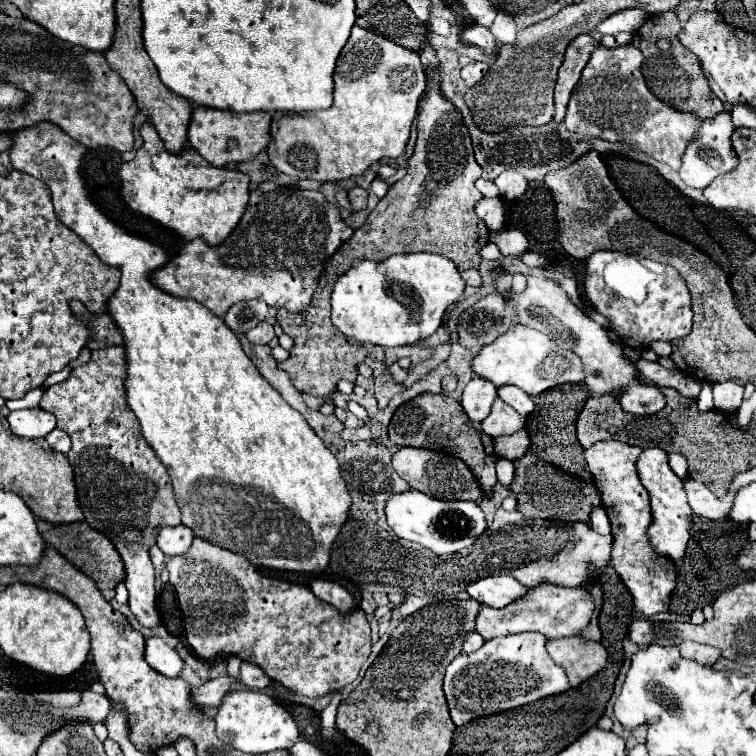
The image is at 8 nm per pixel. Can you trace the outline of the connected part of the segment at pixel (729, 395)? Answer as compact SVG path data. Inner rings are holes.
M734 381L714 385L714 407L720 411L736 411L744 399L744 387Z

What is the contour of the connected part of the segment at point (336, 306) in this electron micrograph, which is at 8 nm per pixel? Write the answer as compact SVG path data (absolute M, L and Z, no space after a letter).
M432 253L392 255L382 263L362 259L338 277L332 289L332 323L350 341L380 347L412 345L430 337L450 305L460 301L466 283L456 265Z

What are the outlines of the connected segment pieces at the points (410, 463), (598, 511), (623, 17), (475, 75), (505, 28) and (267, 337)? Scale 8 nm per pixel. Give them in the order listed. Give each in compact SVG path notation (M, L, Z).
M402 447L394 457L392 457L392 467L394 471L416 491L426 493L430 497L436 499L444 499L444 501L480 501L484 497L482 485L478 483L478 479L474 477L474 473L470 471L470 467L448 453L438 453L438 451L430 451L430 449L414 449L414 447Z
M594 507L592 513L590 513L590 527L600 533L600 535L610 535L610 521L608 521L608 515L602 507Z
M624 9L624 11L618 11L618 13L606 17L604 21L600 21L596 25L596 31L600 35L616 35L620 31L636 31L644 25L646 19L648 19L648 13L642 9Z
M478 61L478 63L470 63L462 69L462 79L466 81L468 87L474 87L476 83L482 81L482 77L488 71L488 63L486 61Z
M498 13L496 19L494 19L494 25L490 27L492 35L496 37L498 43L502 45L514 45L516 43L516 23L514 23L514 17L508 15L508 13Z
M262 321L262 323L256 325L254 329L250 329L250 331L246 333L246 337L248 337L252 343L256 343L256 345L266 345L266 343L270 343L270 341L274 339L274 327L268 325L266 321Z

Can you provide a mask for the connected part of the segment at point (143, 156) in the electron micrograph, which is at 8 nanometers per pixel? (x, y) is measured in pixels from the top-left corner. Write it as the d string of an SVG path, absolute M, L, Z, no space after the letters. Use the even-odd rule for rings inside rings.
M148 121L140 127L140 135L144 143L136 151L136 157L120 165L122 197L130 209L174 229L186 241L202 237L210 245L222 243L244 213L250 177L236 169L210 165L192 147L180 153L166 151L162 139Z

